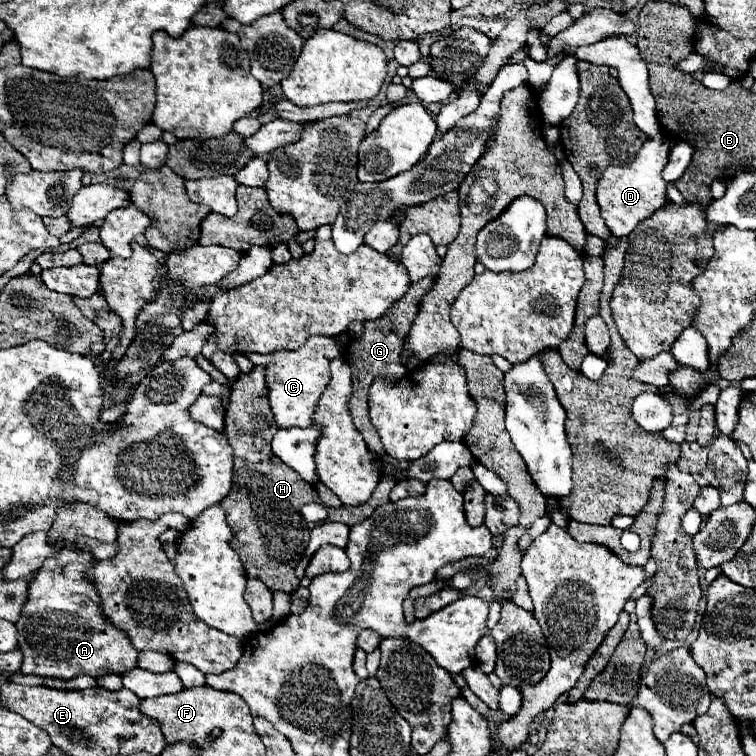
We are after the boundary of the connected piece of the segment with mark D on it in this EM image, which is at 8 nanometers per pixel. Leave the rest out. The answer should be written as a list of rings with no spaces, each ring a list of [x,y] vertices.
[[[659,133],[646,140],[630,165],[604,169],[598,181],[596,197],[599,207],[602,207],[602,217],[606,226],[615,237],[628,237],[642,219],[650,217],[656,209],[664,205],[668,183],[662,179],[662,171],[668,162],[669,152],[670,140]]]

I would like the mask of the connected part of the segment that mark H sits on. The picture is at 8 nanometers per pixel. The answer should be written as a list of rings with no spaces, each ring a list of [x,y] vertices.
[[[254,367],[232,383],[226,407],[226,439],[234,449],[234,477],[232,491],[220,505],[226,509],[228,525],[234,531],[232,547],[240,553],[248,577],[260,579],[272,593],[284,591],[292,595],[300,587],[294,569],[302,559],[310,531],[314,529],[312,523],[304,521],[300,507],[318,503],[320,499],[314,485],[308,485],[294,469],[272,453],[270,443],[276,431],[278,427],[268,403],[266,369]]]

